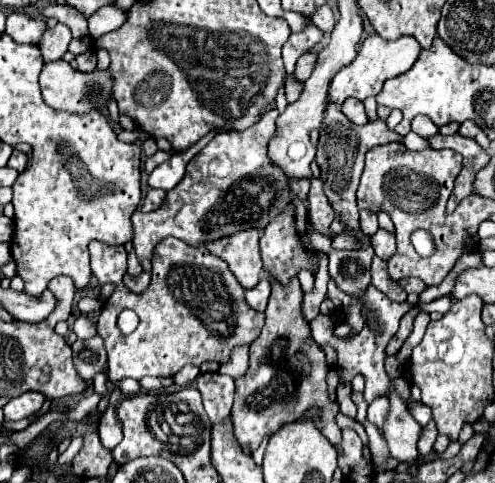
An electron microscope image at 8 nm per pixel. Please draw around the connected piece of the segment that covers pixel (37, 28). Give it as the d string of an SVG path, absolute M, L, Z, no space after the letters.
M13 12L7 16L7 34L19 44L37 44L45 28L47 28L45 18L33 20L21 12Z

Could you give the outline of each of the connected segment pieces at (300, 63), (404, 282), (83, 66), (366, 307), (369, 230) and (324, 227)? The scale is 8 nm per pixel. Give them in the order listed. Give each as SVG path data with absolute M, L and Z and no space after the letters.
M303 54L299 60L297 60L297 66L295 66L295 80L297 82L303 82L309 78L311 70L313 70L313 64L315 64L315 54Z
M401 278L399 280L399 286L405 290L405 292L417 292L417 294L421 294L427 286L423 284L423 280L419 280L419 278Z
M87 51L75 58L78 64L78 70L90 73L94 71L97 66L97 57L95 51Z
M371 284L367 286L367 290L361 294L361 296L353 296L357 302L363 304L363 318L365 318L365 326L363 330L353 336L351 340L333 340L329 342L335 350L337 350L337 356L339 356L339 362L337 362L337 372L339 372L339 378L341 382L349 383L358 374L361 374L365 378L365 400L371 402L373 398L377 398L379 394L387 394L389 392L389 378L387 378L387 372L383 368L383 362L385 362L385 348L387 348L387 342L395 336L397 328L399 328L399 320L403 318L405 312L417 308L419 312L447 312L453 304L453 300L449 296L443 296L443 298L435 298L433 302L427 302L427 304L399 304L399 302L391 302L387 296L383 296L383 292L375 290Z
M360 210L360 228L365 235L372 236L379 229L376 213L369 210Z
M317 178L317 180L311 180L311 190L309 190L309 222L315 230L327 234L331 238L331 232L329 232L329 224L333 222L333 208L329 206L327 198L325 198L325 192L323 192L323 182Z

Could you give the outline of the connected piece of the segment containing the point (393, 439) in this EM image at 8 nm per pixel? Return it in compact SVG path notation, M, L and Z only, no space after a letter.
M395 390L389 394L389 412L387 412L381 432L389 446L391 456L395 460L409 462L419 456L417 438L419 438L421 426L409 414L403 398L399 398L399 394L395 394Z

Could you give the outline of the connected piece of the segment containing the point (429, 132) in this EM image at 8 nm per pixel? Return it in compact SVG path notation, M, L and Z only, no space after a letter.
M415 116L411 120L411 130L417 132L421 138L429 138L429 136L435 136L439 132L439 128L427 116Z

